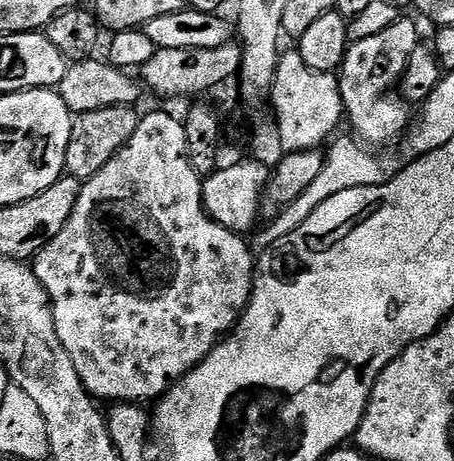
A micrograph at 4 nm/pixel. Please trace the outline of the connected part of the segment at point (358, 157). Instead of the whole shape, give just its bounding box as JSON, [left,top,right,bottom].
[256,137,382,248]

